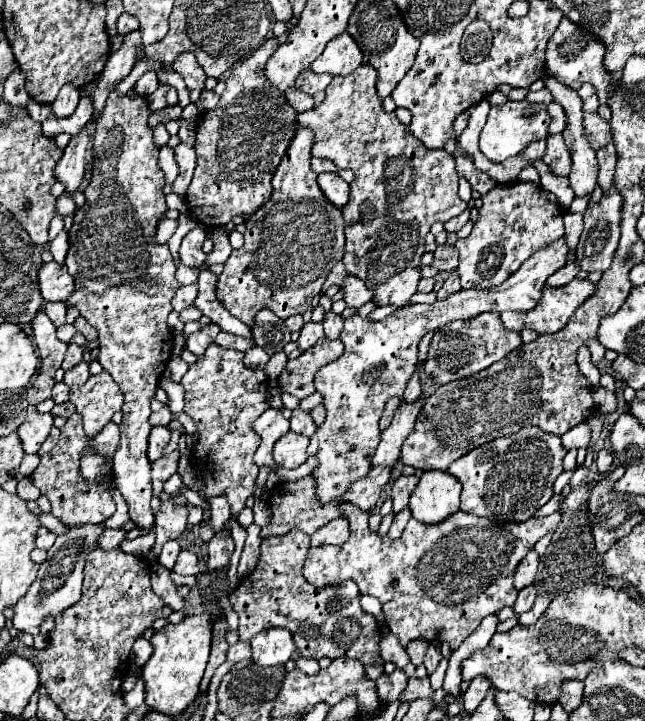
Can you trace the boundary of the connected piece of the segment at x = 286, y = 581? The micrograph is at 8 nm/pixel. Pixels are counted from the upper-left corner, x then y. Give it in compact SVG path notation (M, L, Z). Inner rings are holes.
M292 530L284 536L262 540L262 554L252 574L244 576L230 602L240 616L238 636L250 640L268 628L286 628L292 632L296 648L306 658L356 658L362 664L380 660L380 628L372 614L360 606L360 590L356 582L340 582L338 586L310 586L302 578L302 566L310 548L310 536Z

